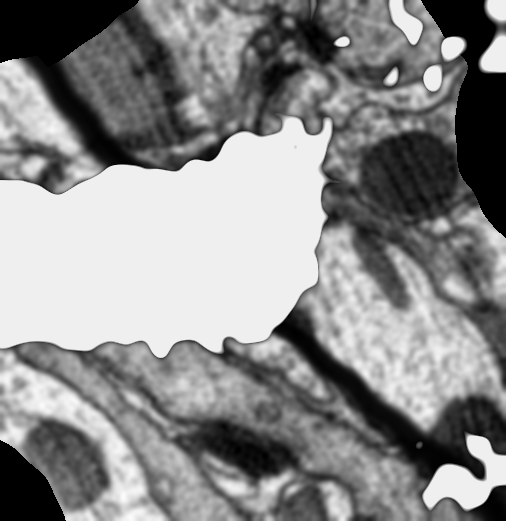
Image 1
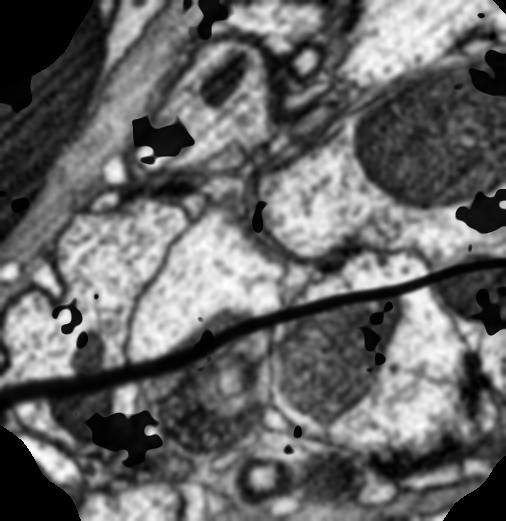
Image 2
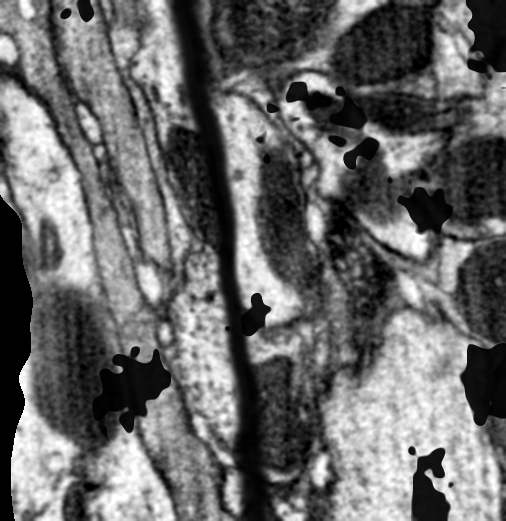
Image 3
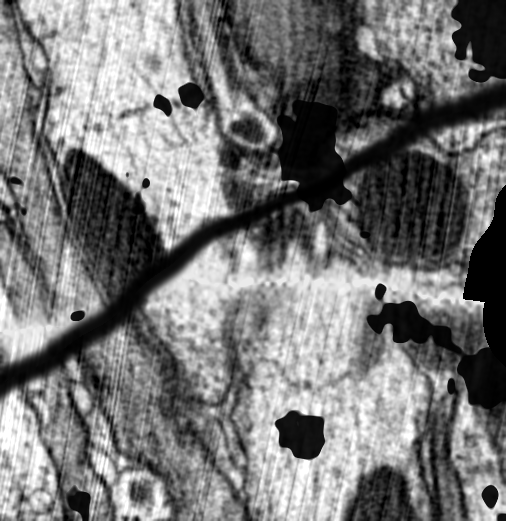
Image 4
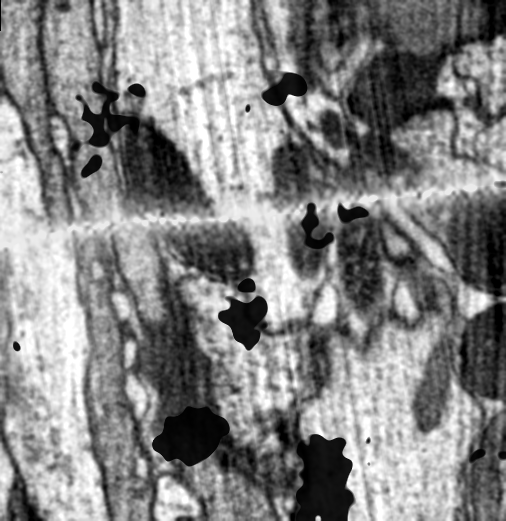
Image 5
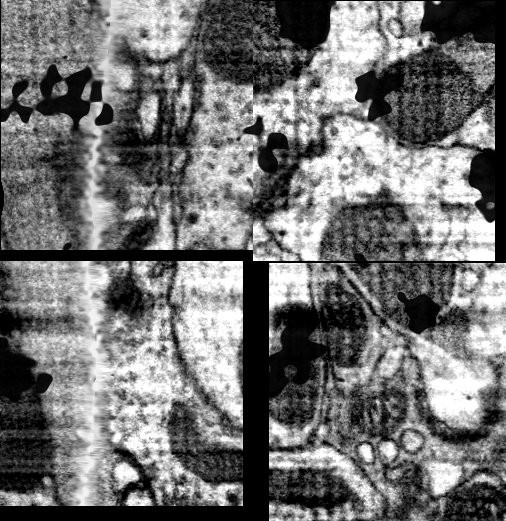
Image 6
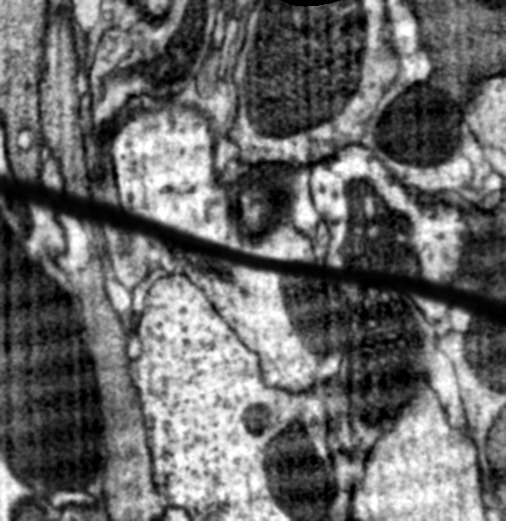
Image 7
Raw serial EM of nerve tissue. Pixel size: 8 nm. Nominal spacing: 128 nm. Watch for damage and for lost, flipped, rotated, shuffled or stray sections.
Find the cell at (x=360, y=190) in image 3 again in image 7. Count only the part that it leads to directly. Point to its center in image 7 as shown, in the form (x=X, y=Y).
(x=388, y=262)

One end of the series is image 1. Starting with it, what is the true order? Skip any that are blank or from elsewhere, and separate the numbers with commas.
1, 4, 5, 3, 7, 2, 6

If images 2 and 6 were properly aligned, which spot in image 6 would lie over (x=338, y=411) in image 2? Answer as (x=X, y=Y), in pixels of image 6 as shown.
(x=449, y=289)

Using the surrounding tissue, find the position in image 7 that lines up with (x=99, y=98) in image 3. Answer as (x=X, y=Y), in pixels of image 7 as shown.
(x=67, y=169)

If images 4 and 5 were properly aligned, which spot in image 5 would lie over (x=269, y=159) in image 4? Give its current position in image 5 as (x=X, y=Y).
(x=331, y=140)

